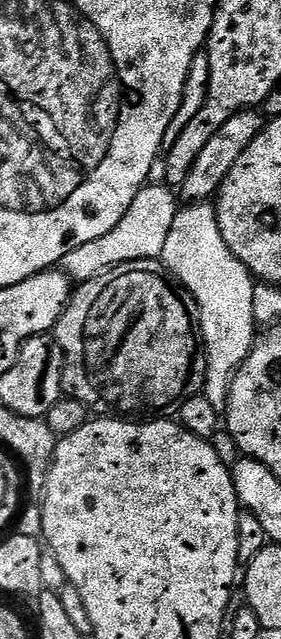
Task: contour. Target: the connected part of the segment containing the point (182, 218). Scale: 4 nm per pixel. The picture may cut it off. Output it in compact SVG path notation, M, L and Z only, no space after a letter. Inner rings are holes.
M210 201L184 205L169 228L161 259L169 273L197 300L201 320L201 345L207 353L207 375L201 393L213 408L222 411L231 381L255 346L257 323L253 316L253 288L257 284L247 265L225 244L219 227L219 211Z

